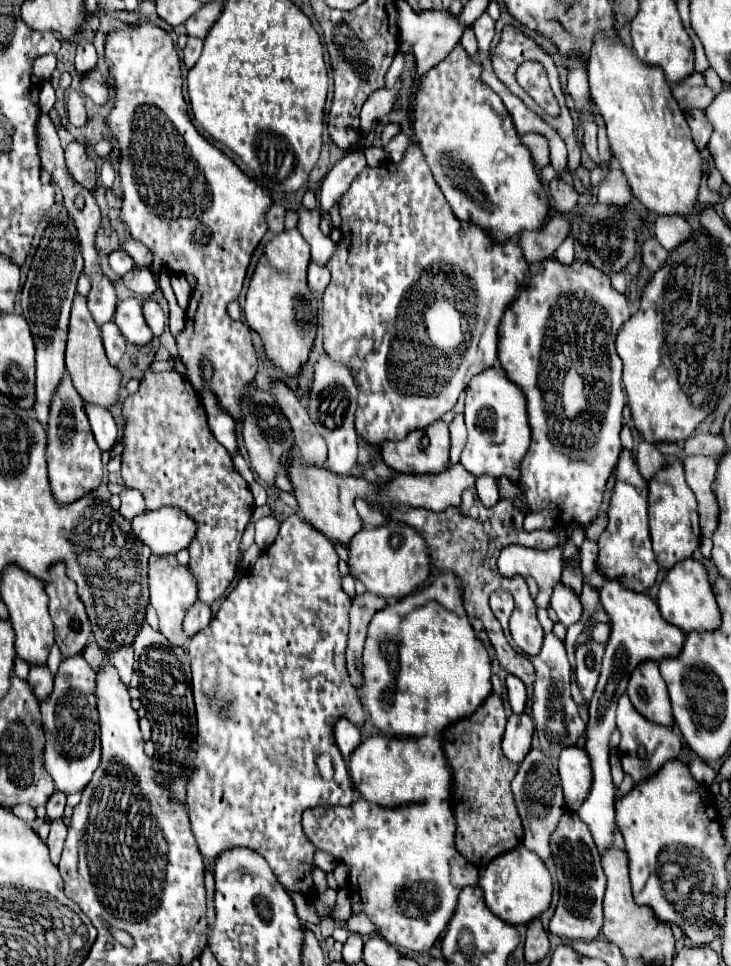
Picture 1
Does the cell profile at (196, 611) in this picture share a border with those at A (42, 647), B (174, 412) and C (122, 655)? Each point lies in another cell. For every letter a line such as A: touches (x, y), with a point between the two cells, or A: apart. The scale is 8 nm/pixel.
A: apart
B: touches (203, 601)
C: apart

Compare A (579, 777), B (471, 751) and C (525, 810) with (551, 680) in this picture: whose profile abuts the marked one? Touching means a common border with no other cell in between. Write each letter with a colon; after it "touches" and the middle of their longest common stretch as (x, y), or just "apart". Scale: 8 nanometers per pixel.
A: touches (564, 748)
B: apart
C: touches (546, 753)

